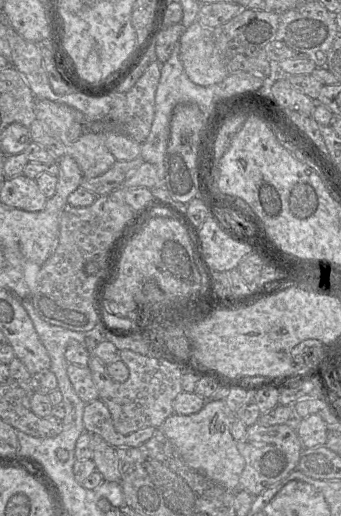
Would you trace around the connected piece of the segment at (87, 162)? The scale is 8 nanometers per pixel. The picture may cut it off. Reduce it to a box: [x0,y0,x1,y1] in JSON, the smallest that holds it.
[66,130,117,177]

